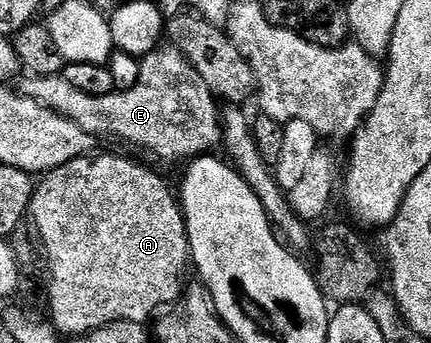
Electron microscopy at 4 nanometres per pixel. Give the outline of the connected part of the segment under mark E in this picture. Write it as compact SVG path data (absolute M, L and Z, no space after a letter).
M158 47L145 56L140 65L137 82L130 89L122 88L107 95L86 95L83 91L75 91L63 75L34 76L29 79L33 81L23 82L19 89L40 105L71 119L95 139L114 137L117 141L126 141L137 149L154 153L161 161L185 163L216 150L213 148L222 144L219 101L207 83L199 79L189 60L178 49Z

